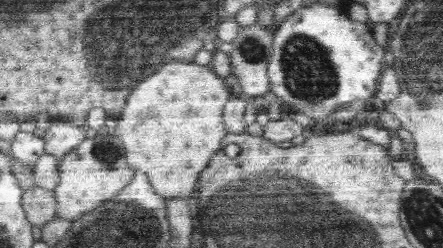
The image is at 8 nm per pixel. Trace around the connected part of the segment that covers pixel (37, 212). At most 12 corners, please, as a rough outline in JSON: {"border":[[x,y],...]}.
{"border":[[35,185],[23,198],[27,218],[42,230],[58,218],[57,191]]}

